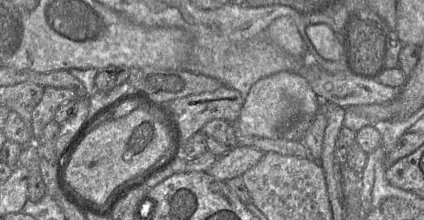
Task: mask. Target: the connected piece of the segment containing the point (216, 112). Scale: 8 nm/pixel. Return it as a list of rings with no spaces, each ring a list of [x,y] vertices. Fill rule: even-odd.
[[[225,86],[214,92],[191,95],[168,102],[167,106],[178,123],[181,147],[214,119],[236,123],[244,102],[245,99],[239,91]]]

